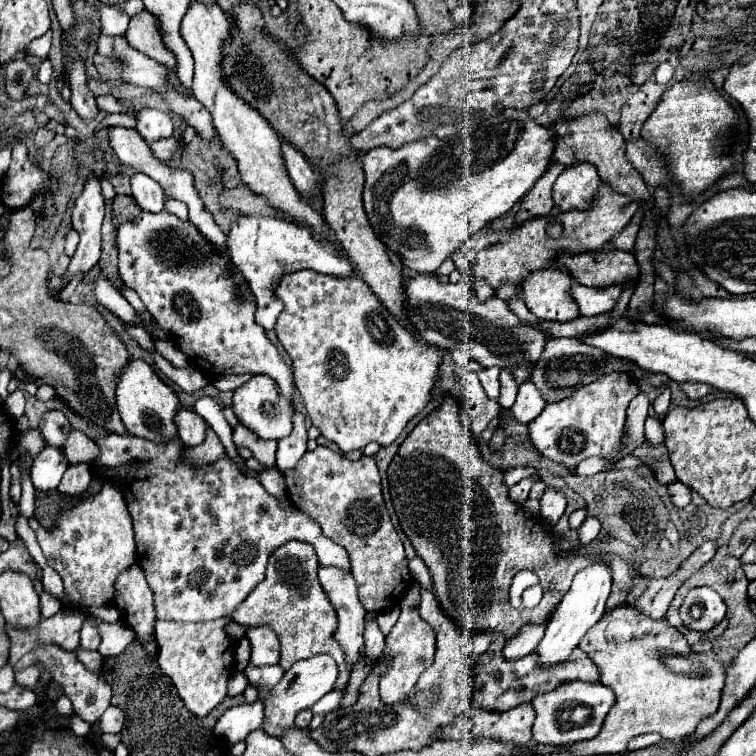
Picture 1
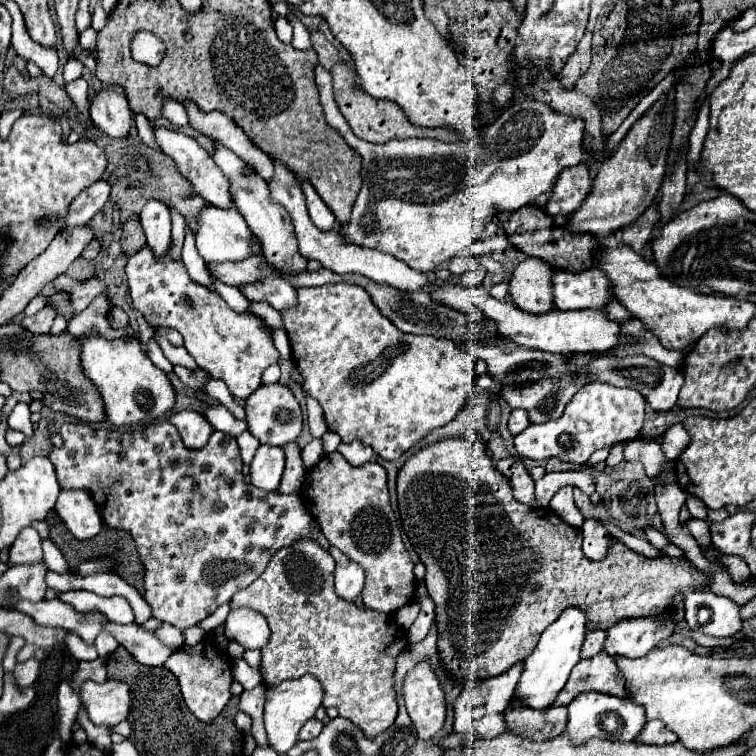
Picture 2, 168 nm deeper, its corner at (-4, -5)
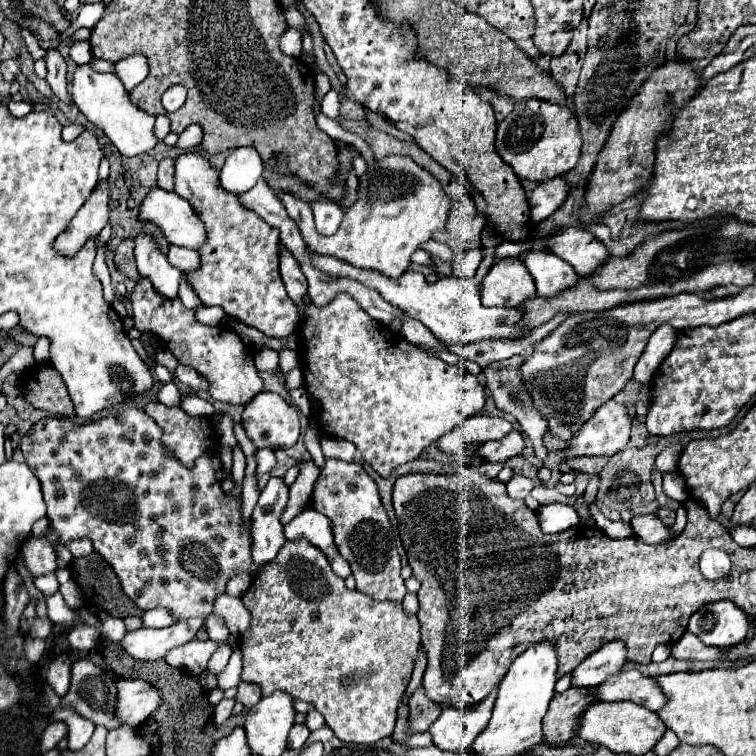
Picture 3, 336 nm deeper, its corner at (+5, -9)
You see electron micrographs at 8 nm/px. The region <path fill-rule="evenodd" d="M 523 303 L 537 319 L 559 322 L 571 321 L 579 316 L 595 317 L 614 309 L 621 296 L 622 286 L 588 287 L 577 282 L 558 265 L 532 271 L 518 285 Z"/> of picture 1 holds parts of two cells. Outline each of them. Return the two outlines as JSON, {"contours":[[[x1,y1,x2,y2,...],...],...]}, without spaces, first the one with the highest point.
{"contours":[[[558,265,532,271,518,285,523,303,537,319,559,322,579,318,569,289,573,278]],[[572,282,569,292,578,306,579,316,595,317,614,309,621,296,622,286,588,287]]]}

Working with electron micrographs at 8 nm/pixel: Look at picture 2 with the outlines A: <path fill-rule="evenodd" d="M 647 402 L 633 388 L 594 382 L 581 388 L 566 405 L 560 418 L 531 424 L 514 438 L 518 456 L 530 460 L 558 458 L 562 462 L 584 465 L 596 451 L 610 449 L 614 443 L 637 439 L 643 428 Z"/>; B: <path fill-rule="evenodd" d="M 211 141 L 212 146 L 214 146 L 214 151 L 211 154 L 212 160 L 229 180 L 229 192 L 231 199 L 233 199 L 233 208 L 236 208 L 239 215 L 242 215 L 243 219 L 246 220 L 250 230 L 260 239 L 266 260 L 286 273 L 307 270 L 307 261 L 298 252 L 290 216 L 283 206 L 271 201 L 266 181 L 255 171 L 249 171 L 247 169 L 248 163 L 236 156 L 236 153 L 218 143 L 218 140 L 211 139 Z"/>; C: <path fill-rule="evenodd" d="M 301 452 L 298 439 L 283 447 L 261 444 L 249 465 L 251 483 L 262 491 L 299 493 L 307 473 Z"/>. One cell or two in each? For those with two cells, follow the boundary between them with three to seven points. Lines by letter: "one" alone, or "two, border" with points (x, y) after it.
A: one
B: one
C: two, border (283, 447), (284, 466), (277, 491)

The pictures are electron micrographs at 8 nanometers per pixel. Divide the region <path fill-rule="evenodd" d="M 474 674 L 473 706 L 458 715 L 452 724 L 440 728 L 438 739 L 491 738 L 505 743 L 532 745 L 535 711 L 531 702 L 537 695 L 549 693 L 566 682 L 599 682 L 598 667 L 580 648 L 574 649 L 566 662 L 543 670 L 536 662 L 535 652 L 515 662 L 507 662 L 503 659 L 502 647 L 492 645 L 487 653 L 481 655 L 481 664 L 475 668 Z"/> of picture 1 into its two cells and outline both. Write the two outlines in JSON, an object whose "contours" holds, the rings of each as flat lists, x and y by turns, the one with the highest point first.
{"contours":[[[492,645,487,653,481,655,481,664,475,668,474,674,473,706,500,712,531,703,537,695,549,693,556,687,562,686,562,683,599,682,598,667,580,648,574,649,566,662,553,666,552,669,543,670,536,662,535,652,515,662,507,662,503,659,502,647]],[[526,703,514,707,508,711,490,711,486,708,472,706,462,715,458,715,453,723,447,727,440,728,438,739,441,740,469,740,491,738,505,741,505,743,516,743,517,745,532,745,533,724,535,721,535,711,531,703]]]}

